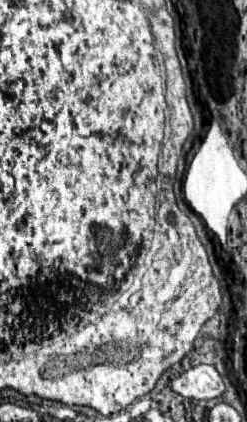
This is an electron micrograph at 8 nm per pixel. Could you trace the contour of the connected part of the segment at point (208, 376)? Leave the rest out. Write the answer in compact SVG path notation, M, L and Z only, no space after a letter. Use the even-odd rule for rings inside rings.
M195 365L171 381L171 389L187 399L217 399L225 391L213 365Z

